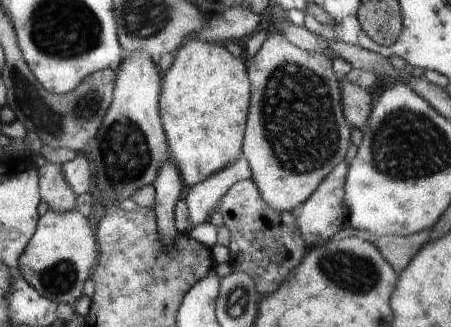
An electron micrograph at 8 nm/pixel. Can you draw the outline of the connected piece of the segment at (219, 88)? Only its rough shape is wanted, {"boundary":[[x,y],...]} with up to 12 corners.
{"boundary":[[190,37],[163,73],[171,156],[194,186],[243,155],[246,60]]}

